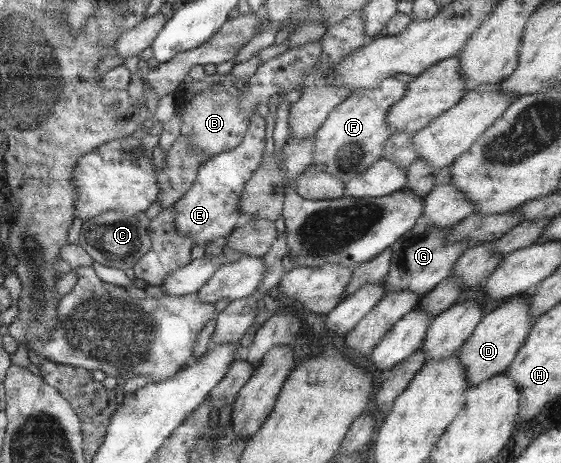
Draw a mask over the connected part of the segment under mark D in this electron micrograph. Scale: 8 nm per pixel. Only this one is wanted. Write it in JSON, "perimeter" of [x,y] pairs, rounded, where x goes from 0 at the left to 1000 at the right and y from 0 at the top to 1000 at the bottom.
{"perimeter":[[[932,639],[920,654],[907,648],[856,691],[832,741],[815,760],[827,797],[832,799],[834,840],[848,838],[848,832],[873,821],[884,806],[904,801],[925,767],[927,752],[939,741],[939,728],[947,724],[954,693],[955,687],[948,685],[947,676],[947,652]]]}

